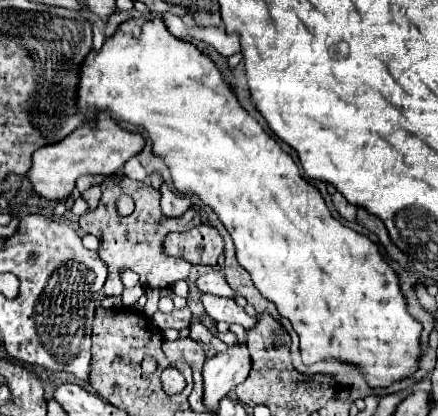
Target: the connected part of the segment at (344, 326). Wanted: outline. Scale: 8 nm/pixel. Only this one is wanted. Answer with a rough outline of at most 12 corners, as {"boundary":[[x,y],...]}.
{"boundary":[[131,17],[79,111],[147,131],[305,365],[369,387],[421,323],[377,245],[193,43]]}

